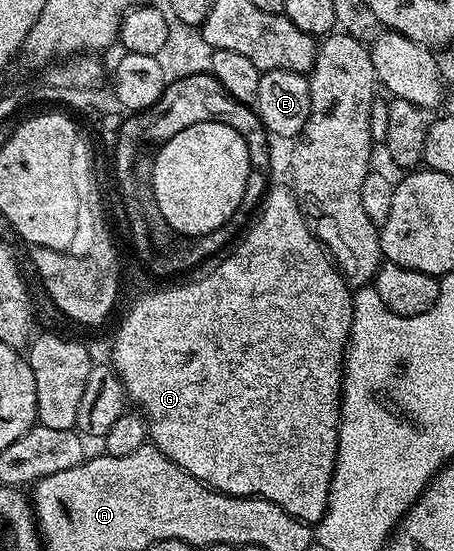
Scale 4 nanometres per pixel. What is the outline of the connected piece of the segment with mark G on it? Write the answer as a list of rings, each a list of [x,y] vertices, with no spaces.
[[[268,190],[262,200],[262,207],[259,220],[255,219],[242,236],[243,244],[220,267],[212,266],[204,277],[196,279],[191,285],[178,290],[168,287],[163,294],[153,295],[135,307],[117,338],[110,340],[109,362],[119,372],[119,380],[127,390],[128,400],[140,407],[135,406],[146,422],[150,442],[158,451],[165,453],[169,461],[173,461],[215,491],[226,495],[240,495],[246,499],[268,499],[285,509],[285,513],[293,518],[314,525],[327,511],[327,494],[335,472],[335,458],[339,448],[339,405],[343,393],[347,340],[351,337],[353,291],[347,286],[346,279],[339,274],[339,268],[335,266],[319,238],[312,233],[307,224],[307,216],[299,208],[299,201],[291,191]]]

